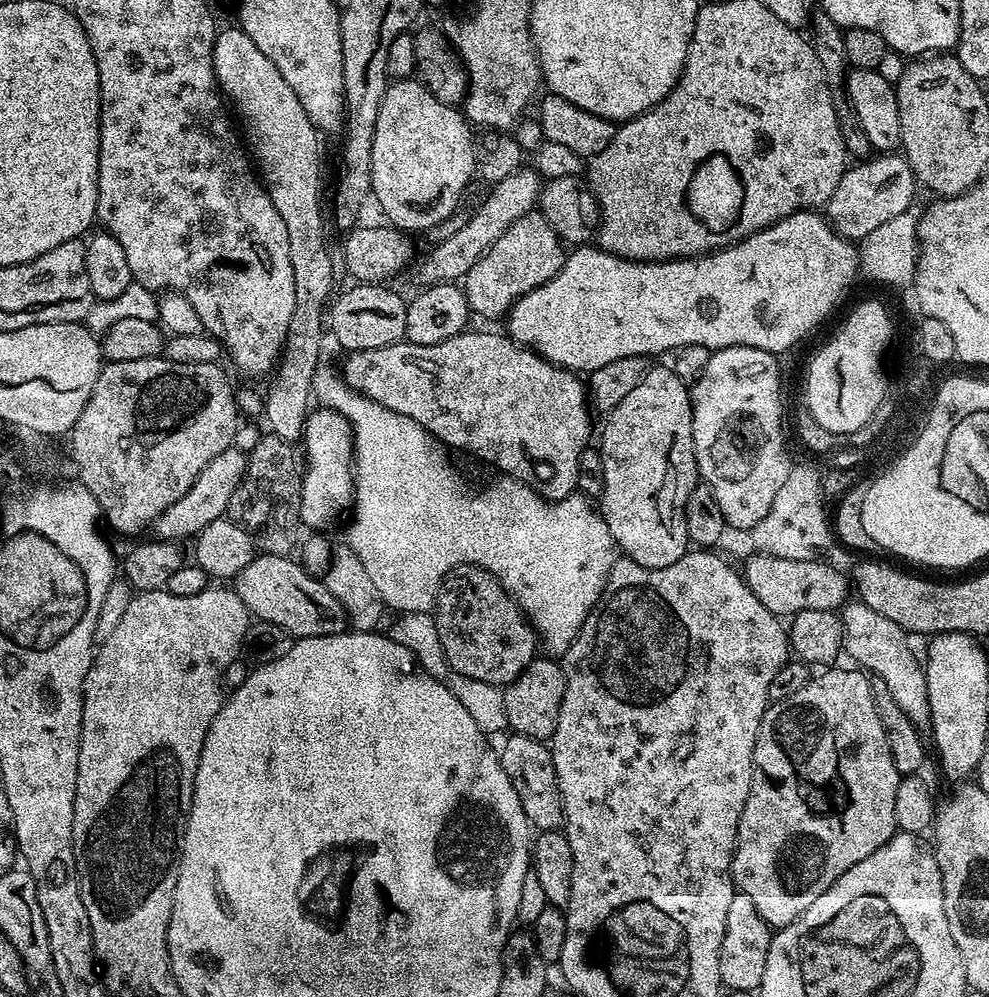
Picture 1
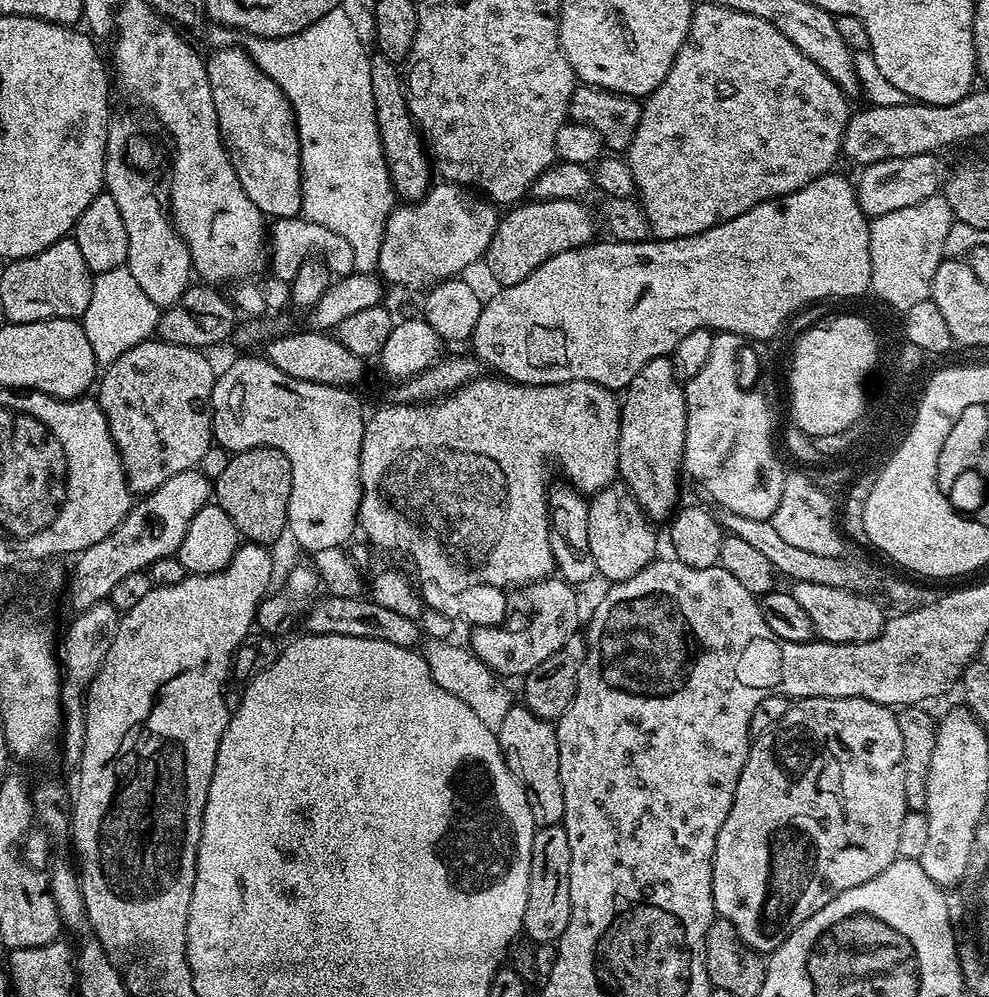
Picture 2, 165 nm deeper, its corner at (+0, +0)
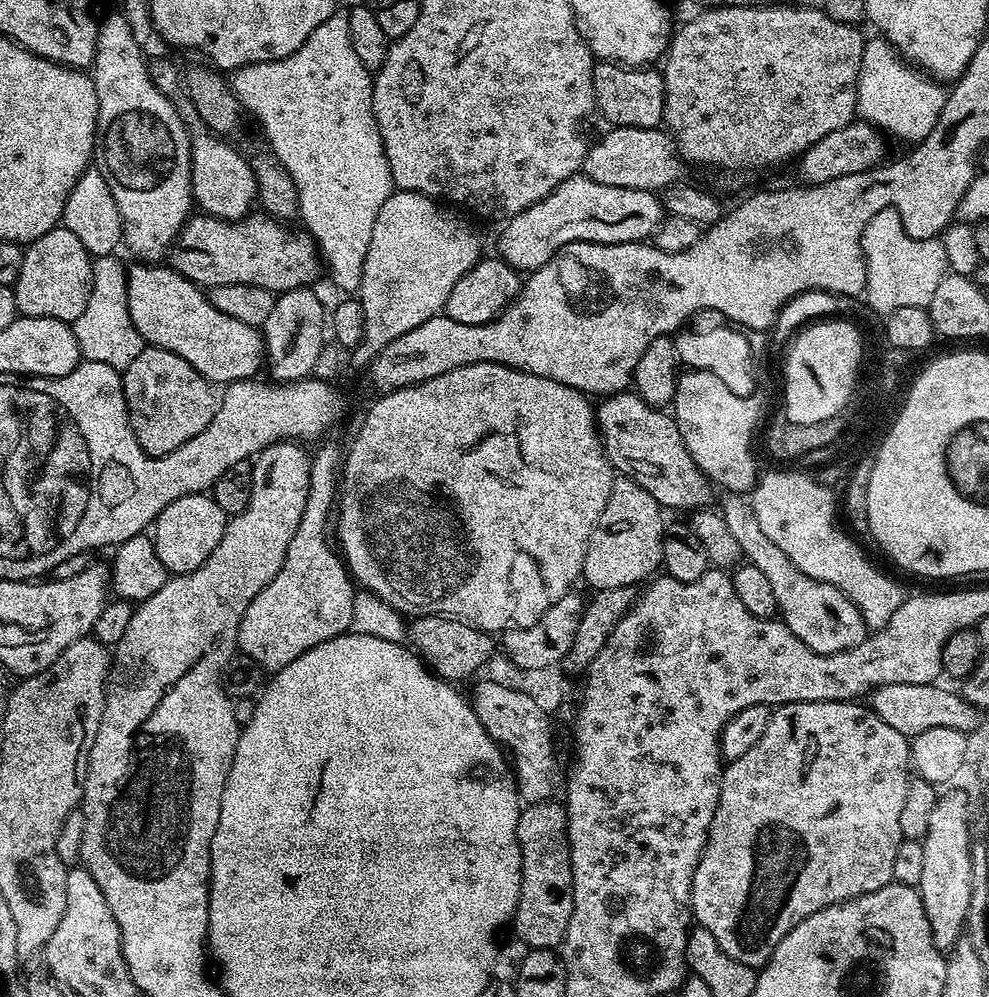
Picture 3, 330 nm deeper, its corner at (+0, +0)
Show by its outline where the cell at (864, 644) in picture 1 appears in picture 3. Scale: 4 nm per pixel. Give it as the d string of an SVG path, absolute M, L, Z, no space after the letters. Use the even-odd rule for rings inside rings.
M740 494L721 495L718 511L720 517L726 522L730 534L734 534L738 541L741 557L747 563L758 566L758 571L766 577L766 583L774 594L776 611L779 619L792 631L797 638L810 650L823 656L830 656L845 652L867 640L870 635L868 623L862 618L860 611L842 590L824 582L811 580L792 562L766 534L762 534L762 526L758 526L758 518L754 514L751 503Z

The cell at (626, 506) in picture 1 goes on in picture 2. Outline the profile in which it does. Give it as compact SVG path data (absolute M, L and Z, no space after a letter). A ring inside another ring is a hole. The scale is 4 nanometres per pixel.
M659 356L628 383L622 392L620 405L620 437L618 438L618 476L625 488L631 492L644 515L653 522L667 521L677 511L676 495L680 492L680 476L684 463L684 443L686 442L686 402L684 384L674 374L674 366L667 356Z

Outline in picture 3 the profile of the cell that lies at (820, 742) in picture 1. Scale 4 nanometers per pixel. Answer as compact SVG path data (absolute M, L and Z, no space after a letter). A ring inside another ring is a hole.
M794 700L784 702L773 711L770 722L766 726L766 734L742 754L742 758L731 761L723 769L720 777L720 801L714 814L714 822L708 831L708 841L702 850L702 858L694 870L692 879L692 914L699 927L710 930L714 934L718 946L730 954L730 958L738 958L746 966L757 970L767 964L778 942L798 926L810 914L831 904L853 902L859 896L868 896L871 892L880 892L887 884L893 883L894 854L898 854L901 842L899 823L902 810L906 806L906 790L910 779L909 737L898 734L894 726L886 726L863 703L850 700L823 700L822 702L802 702Z

